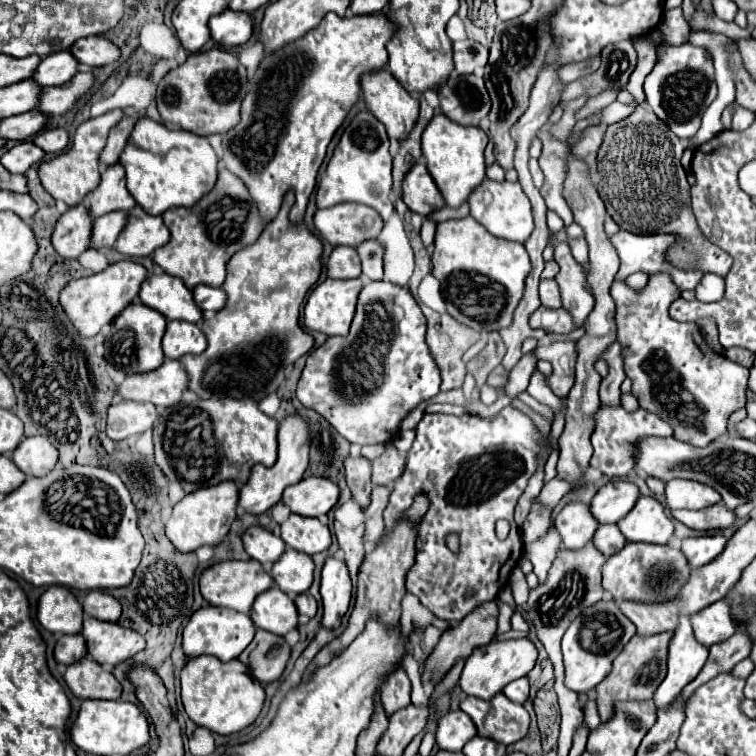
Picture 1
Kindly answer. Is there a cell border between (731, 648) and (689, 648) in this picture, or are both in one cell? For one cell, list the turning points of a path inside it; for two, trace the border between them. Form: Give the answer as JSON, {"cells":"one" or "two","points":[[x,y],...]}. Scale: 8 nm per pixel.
{"cells":"two","points":[[681,694],[682,689],[698,676],[702,667],[706,664],[709,657],[709,648]]}

